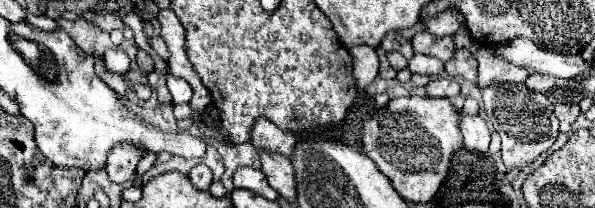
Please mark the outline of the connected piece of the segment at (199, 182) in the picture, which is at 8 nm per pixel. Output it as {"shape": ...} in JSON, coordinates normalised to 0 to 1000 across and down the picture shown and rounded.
{"shape":[[[329,788],[319,827],[316,827],[323,885],[336,913],[350,913],[356,885],[356,817],[346,788]]]}

